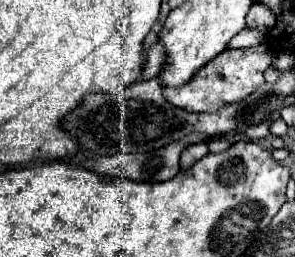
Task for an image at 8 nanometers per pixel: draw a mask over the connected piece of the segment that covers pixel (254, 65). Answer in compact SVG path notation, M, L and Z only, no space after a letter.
M260 44L258 48L228 48L226 52L222 52L222 56L216 56L214 60L210 60L210 64L200 68L194 74L194 80L188 80L186 84L182 84L182 88L162 88L162 94L166 96L166 100L170 100L170 104L178 108L190 112L216 112L230 102L246 98L256 86L262 86L266 82L264 70L270 66L270 58L272 52L268 44Z

